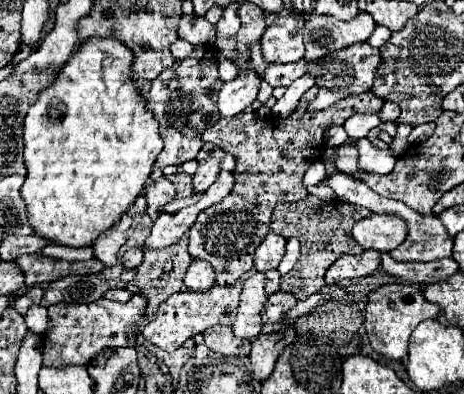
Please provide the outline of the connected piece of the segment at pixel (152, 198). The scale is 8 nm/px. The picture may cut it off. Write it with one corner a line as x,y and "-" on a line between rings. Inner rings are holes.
161,177
145,189
145,199
147,199
147,213
149,217
155,219
161,213
161,207
175,199
175,187
169,179

